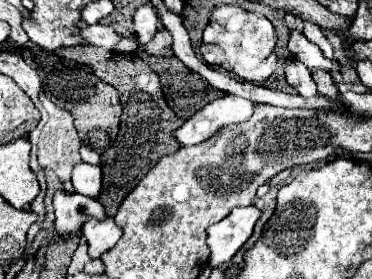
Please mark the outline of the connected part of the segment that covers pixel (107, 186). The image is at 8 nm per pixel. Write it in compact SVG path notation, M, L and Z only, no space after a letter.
M92 45L62 47L54 53L80 65L88 65L94 75L98 75L98 79L110 83L120 91L120 101L124 107L122 123L116 141L102 153L102 191L96 197L96 201L104 205L106 215L114 217L124 197L136 187L136 183L148 173L148 169L152 169L164 155L176 153L180 149L180 145L176 145L176 141L172 139L172 131L176 131L176 127L180 127L180 123L184 121L176 117L168 107L158 75L138 55L120 55Z

